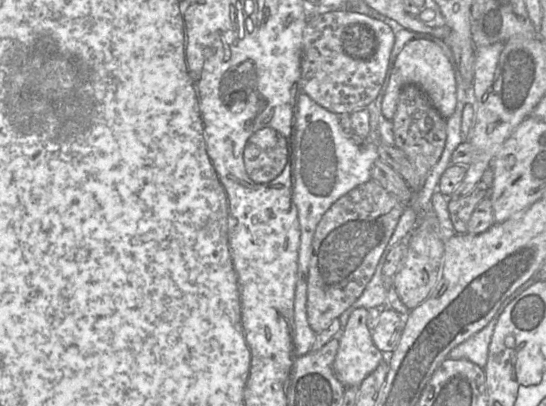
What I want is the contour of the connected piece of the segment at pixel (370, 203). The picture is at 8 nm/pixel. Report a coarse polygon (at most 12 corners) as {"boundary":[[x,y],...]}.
{"boundary":[[369,180],[323,214],[307,319],[328,328],[361,296],[406,205]]}

